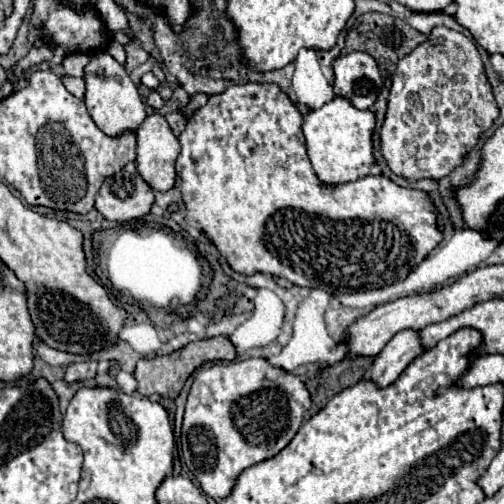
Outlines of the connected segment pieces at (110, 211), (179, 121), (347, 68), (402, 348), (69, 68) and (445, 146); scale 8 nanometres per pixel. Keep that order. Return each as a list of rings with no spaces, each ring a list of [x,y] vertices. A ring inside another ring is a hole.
[[[122,170],[104,180],[98,196],[96,210],[114,222],[128,222],[142,218],[154,204],[154,190],[136,172]]]
[[[171,112],[165,118],[176,137],[185,130],[186,120],[181,112]]]
[[[350,52],[334,60],[334,94],[348,98],[356,108],[370,108],[382,90],[376,60],[366,52]]]
[[[410,328],[400,330],[386,344],[386,348],[376,356],[374,366],[372,366],[372,372],[370,372],[370,378],[380,388],[386,388],[422,352],[424,352],[424,346],[420,344],[420,332],[418,330],[410,330]]]
[[[74,52],[72,56],[66,56],[62,60],[62,68],[66,74],[70,76],[82,76],[84,74],[84,66],[88,64],[88,56],[84,56],[84,52]]]
[[[434,26],[428,40],[398,62],[392,76],[388,112],[380,130],[382,154],[388,166],[408,180],[440,180],[464,164],[480,134],[492,126],[498,114],[500,110],[474,42],[462,32]]]

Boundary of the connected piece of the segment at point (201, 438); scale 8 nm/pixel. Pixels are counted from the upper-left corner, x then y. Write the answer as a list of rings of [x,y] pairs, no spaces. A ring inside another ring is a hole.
[[[248,358],[230,364],[216,362],[200,368],[194,376],[192,390],[186,402],[180,446],[186,466],[200,482],[204,494],[208,494],[214,500],[226,498],[232,492],[236,478],[242,470],[276,456],[284,446],[288,446],[288,442],[298,432],[304,420],[304,412],[310,408],[310,404],[312,400],[306,384],[298,376],[272,366],[264,358]]]

